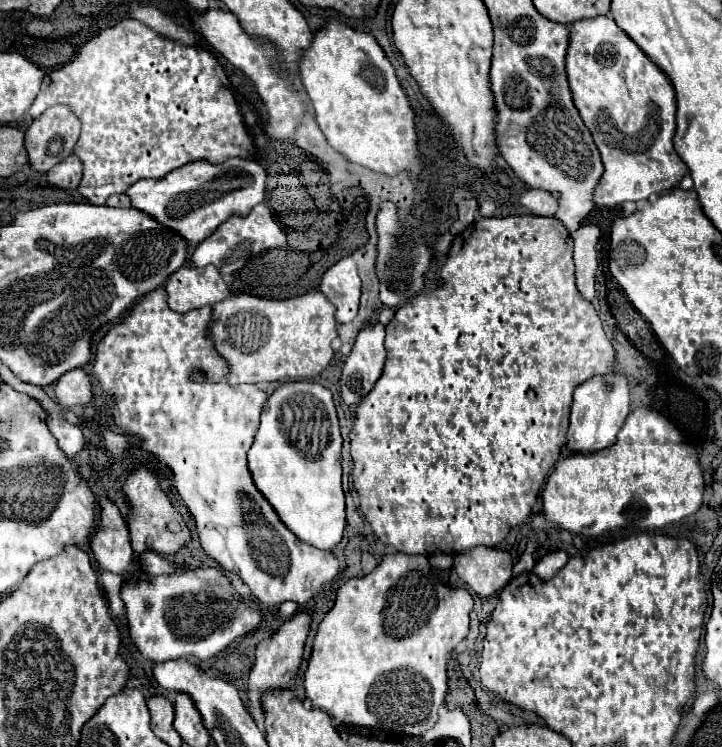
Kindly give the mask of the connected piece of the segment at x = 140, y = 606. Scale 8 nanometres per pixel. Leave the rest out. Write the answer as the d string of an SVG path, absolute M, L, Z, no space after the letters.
M196 568L196 570L180 570L172 576L142 576L140 582L130 582L122 586L122 600L128 612L128 628L130 638L152 662L164 662L172 658L188 658L208 660L222 652L236 638L250 634L258 622L262 620L262 608L256 600L250 598L250 604L244 604L236 594L228 576L216 568Z

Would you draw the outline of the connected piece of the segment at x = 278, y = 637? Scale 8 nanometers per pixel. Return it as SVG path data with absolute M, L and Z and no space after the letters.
M298 610L298 614L294 614L290 620L286 620L274 636L270 636L270 638L266 638L258 644L256 664L254 664L254 668L250 672L250 680L248 680L250 706L260 706L262 704L260 698L266 690L288 686L288 682L294 678L294 674L298 672L298 668L302 664L304 644L306 644L306 638L308 638L308 632L310 632L310 624L312 624L312 612L310 610Z

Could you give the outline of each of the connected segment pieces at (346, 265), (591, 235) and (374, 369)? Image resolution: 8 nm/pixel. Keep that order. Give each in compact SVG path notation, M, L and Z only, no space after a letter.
M342 258L336 266L328 268L320 282L320 292L336 306L336 320L350 322L358 312L360 300L360 276L356 262L352 258Z
M580 226L574 234L574 264L576 264L576 286L582 298L594 298L594 276L598 268L598 252L596 244L600 240L598 226Z
M374 324L358 332L340 376L340 396L346 406L356 406L376 384L386 362L384 326Z

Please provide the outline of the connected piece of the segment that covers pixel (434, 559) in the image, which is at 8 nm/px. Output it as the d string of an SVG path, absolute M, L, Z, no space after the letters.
M436 552L436 554L430 556L430 566L432 566L432 568L438 568L438 570L448 570L448 568L452 568L452 562L454 562L454 556L452 556L452 554Z

